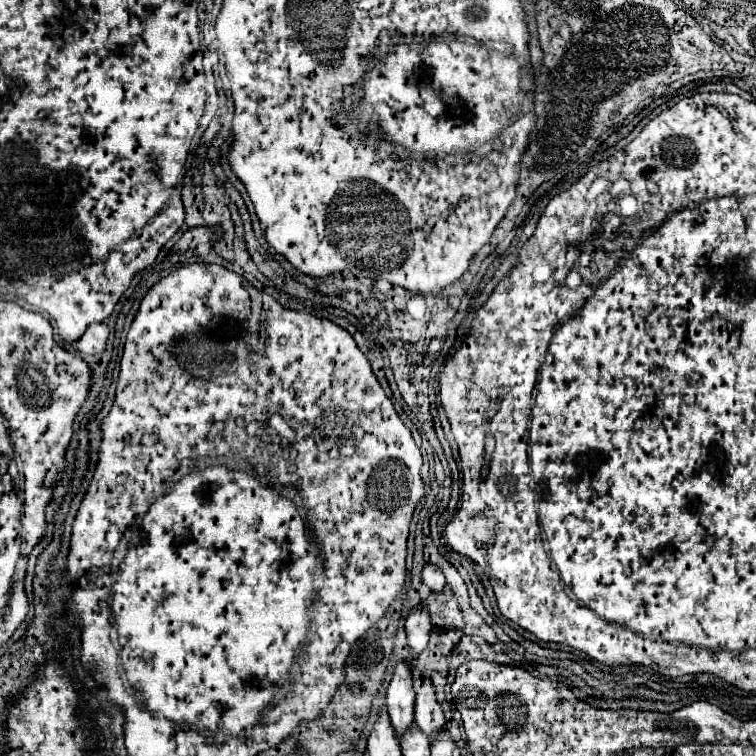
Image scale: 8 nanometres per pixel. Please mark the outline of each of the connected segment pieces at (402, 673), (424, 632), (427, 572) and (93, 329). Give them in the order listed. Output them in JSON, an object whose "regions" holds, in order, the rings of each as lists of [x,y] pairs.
{"regions":[[[[397,665],[393,679],[387,687],[387,709],[389,719],[395,729],[397,743],[403,741],[405,733],[415,723],[413,711],[415,711],[415,691],[413,691],[413,677],[411,669],[407,665]]],[[[413,609],[405,619],[405,631],[409,649],[413,653],[421,653],[429,643],[429,633],[431,633],[429,613],[425,609]]],[[[427,563],[423,569],[423,583],[433,591],[433,593],[441,593],[445,587],[445,575],[437,565]]],[[[93,323],[87,327],[87,331],[81,335],[75,347],[83,355],[97,355],[97,353],[103,353],[107,337],[109,337],[107,323]]]]}

